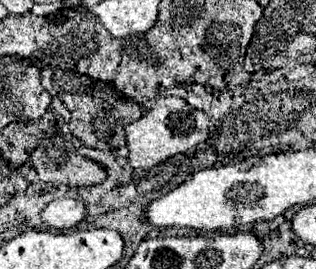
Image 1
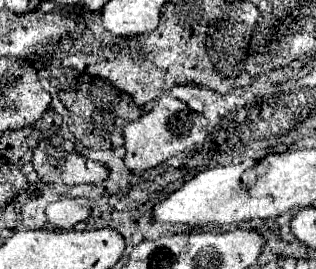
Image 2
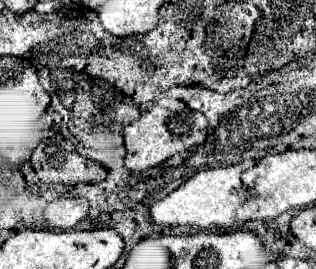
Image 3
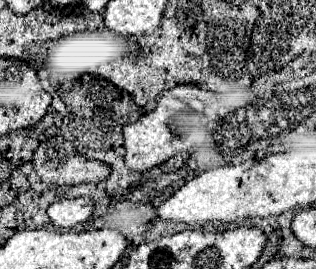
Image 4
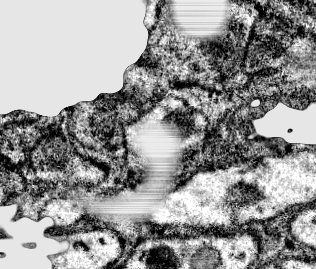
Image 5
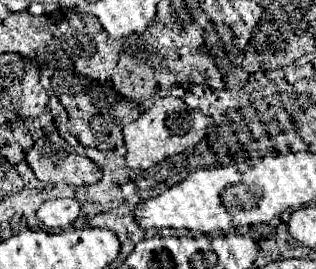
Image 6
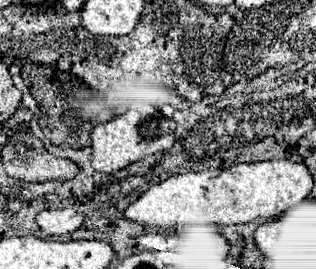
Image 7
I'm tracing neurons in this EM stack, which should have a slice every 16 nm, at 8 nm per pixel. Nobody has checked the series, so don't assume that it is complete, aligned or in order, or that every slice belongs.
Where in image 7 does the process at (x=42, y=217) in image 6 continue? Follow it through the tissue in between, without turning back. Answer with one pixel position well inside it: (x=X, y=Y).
(x=57, y=223)

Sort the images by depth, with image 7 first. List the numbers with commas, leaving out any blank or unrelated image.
7, 4, 2, 3, 5, 1, 6

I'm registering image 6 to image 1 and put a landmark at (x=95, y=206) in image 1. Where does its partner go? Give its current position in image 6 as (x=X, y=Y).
(x=92, y=206)

